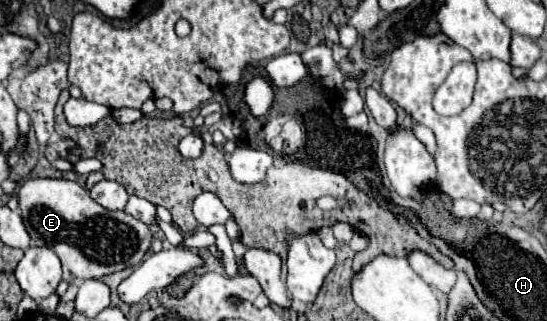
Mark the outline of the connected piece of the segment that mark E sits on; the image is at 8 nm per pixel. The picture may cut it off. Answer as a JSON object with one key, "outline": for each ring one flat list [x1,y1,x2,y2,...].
{"outline":[[27,179,17,199,31,245,53,249,61,265,75,279,101,279,103,275,133,267,143,261,151,245,151,231,145,223,123,211,101,207,89,197,89,191,75,181]]}

